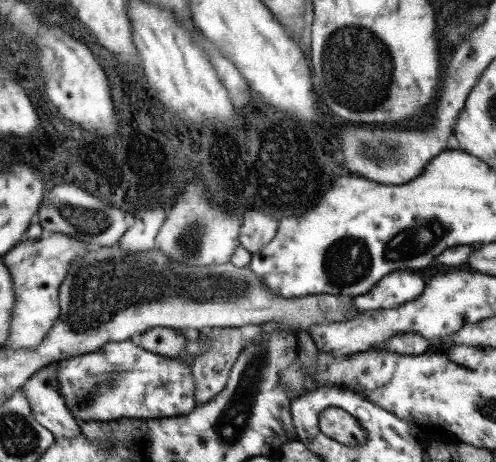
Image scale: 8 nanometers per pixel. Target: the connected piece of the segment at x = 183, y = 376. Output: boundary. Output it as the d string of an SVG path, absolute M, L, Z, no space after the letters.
M130 339L122 342L106 343L97 351L85 355L62 359L57 362L58 390L66 400L66 406L77 420L112 421L122 418L160 419L189 413L195 406L195 384L191 365L186 361L164 357L132 343Z

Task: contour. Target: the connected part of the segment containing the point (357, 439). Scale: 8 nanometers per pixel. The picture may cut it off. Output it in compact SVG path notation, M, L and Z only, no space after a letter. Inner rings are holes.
M328 407L319 416L320 431L343 445L363 446L367 433L354 415L348 414L340 407Z

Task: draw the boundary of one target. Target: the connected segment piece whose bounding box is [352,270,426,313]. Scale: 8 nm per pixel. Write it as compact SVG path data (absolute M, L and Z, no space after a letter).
M394 271L381 278L368 294L355 296L352 306L356 312L399 307L422 295L426 284L416 274Z

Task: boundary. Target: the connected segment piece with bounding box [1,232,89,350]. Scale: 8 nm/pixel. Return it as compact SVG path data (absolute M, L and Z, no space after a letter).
M50 232L44 234L38 240L26 238L20 240L12 248L12 251L2 256L6 267L12 273L14 291L16 291L16 304L14 304L8 342L1 348L34 349L34 347L40 345L42 339L46 338L46 333L54 327L54 323L60 317L60 285L64 282L72 261L88 254L87 249L82 240L76 240L70 234Z

